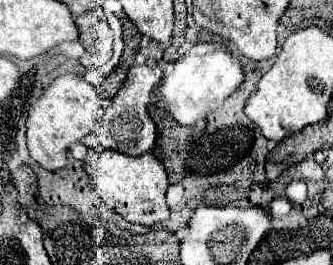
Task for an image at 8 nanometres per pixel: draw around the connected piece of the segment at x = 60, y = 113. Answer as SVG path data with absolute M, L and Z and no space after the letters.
M61 75L57 77L47 89L45 93L41 95L41 99L31 107L29 111L29 119L27 119L27 147L29 147L29 155L47 171L59 171L67 165L67 151L69 151L69 145L71 143L77 143L81 141L87 135L96 132L96 136L99 137L96 140L101 141L103 139L103 147L96 147L97 153L103 153L103 151L111 151L115 149L107 149L107 119L104 118L104 108L102 106L103 98L101 95L97 95L95 87L91 83L87 83L83 77L79 75Z

